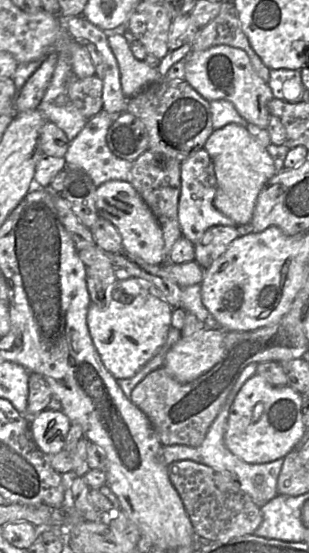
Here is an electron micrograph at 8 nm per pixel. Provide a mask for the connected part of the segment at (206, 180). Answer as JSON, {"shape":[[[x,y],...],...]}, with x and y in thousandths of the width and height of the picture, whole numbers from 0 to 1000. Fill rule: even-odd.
{"shape":[[[654,268],[586,293],[586,344],[576,367],[576,400],[589,427],[628,443],[650,432],[670,414],[689,409],[748,409],[767,405],[741,392],[718,387],[693,373],[702,347],[702,325],[693,298],[673,275]]]}

